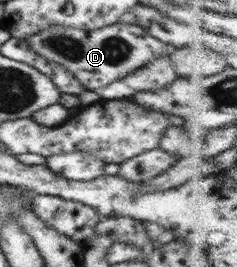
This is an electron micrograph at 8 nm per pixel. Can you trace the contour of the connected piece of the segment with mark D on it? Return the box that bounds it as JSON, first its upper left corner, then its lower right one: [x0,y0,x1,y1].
[27,23,167,91]

